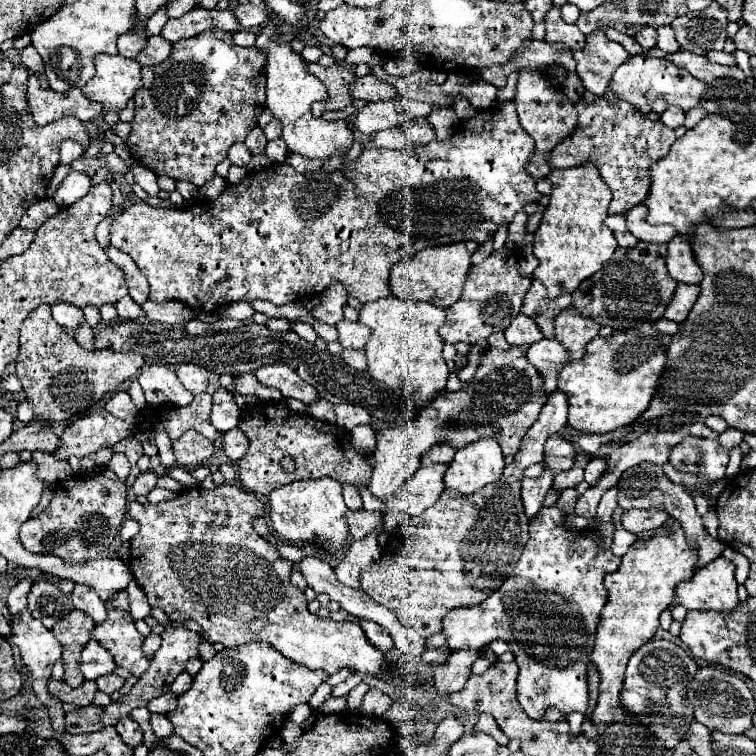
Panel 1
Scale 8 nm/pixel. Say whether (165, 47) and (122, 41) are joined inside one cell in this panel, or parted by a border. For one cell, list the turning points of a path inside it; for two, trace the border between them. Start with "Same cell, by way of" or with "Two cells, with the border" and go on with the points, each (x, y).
Two cells, with the border (135, 59), (137, 57), (137, 54), (140, 54), (141, 50), (143, 50), (143, 48), (145, 47), (145, 44), (147, 43), (147, 38)

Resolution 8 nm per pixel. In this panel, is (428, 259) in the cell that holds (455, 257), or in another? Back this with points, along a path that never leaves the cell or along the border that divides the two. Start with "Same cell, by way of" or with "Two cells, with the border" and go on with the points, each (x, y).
Same cell, by way of (442, 257)

